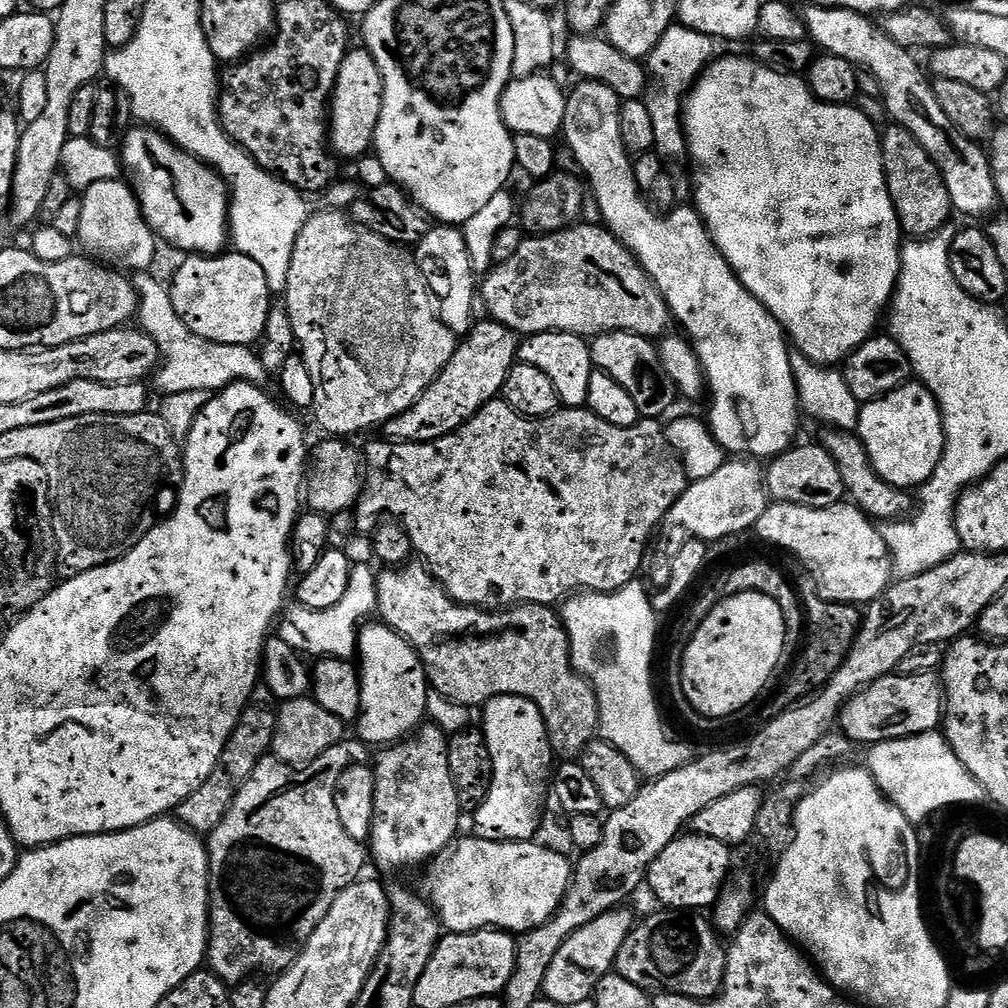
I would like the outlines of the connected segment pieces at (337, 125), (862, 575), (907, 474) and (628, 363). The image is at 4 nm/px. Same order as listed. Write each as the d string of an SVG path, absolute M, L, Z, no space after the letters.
M363 46L353 47L344 56L342 70L338 70L338 82L332 91L330 105L330 147L337 157L359 158L373 147L378 118L382 114L382 74L378 62Z
M851 502L829 508L811 508L793 504L769 503L758 518L754 532L768 544L777 544L793 552L816 571L818 591L823 600L835 604L867 606L879 600L894 580L892 551L886 546L883 531L864 511Z
M919 382L903 384L898 390L863 405L858 435L872 469L886 483L905 490L916 490L926 483L944 453L944 419L940 407L934 394Z
M603 332L591 341L590 347L593 365L614 378L614 382L618 382L618 386L634 398L634 406L638 406L641 418L664 418L669 415L667 412L678 401L678 389L662 366L659 347L649 337L639 336L636 332Z

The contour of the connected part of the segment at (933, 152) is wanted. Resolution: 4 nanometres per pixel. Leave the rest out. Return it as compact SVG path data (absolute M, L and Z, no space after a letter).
M813 6L803 9L802 15L807 35L817 49L829 56L846 58L846 62L855 64L857 69L866 69L874 74L891 123L910 130L910 134L918 138L922 150L926 150L938 166L942 182L946 182L946 190L950 194L953 213L991 217L997 211L998 197L989 153L985 149L983 152L977 141L962 134L958 126L946 118L946 110L942 110L932 89L929 73L920 69L919 62L912 57L915 55L909 49L898 46L898 42L886 35L877 21L876 24L872 21L875 19L863 12Z

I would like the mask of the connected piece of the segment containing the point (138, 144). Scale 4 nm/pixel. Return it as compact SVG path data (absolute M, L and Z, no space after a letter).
M133 126L128 129L122 145L122 168L125 173L132 175L130 187L140 199L146 222L163 243L165 240L181 248L184 254L220 254L225 251L224 243L227 245L230 240L230 193L219 172L196 156L189 156L163 132L151 126Z

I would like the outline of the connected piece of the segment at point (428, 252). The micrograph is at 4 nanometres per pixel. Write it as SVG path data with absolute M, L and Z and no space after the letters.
M433 226L430 234L426 234L426 238L415 245L414 255L420 273L438 301L442 322L446 322L446 326L450 326L458 338L467 336L478 323L478 273L472 268L463 231L456 226Z

